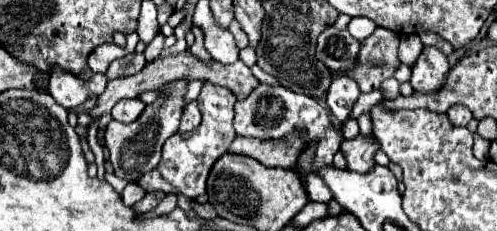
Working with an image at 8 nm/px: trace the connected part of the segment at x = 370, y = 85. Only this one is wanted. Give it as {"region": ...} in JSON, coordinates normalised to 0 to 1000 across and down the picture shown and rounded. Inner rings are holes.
{"region":[[[761,117],[744,160],[728,177],[720,290],[692,325],[716,342],[724,394],[748,394],[761,385],[773,342],[789,333],[801,281],[801,152]]]}

